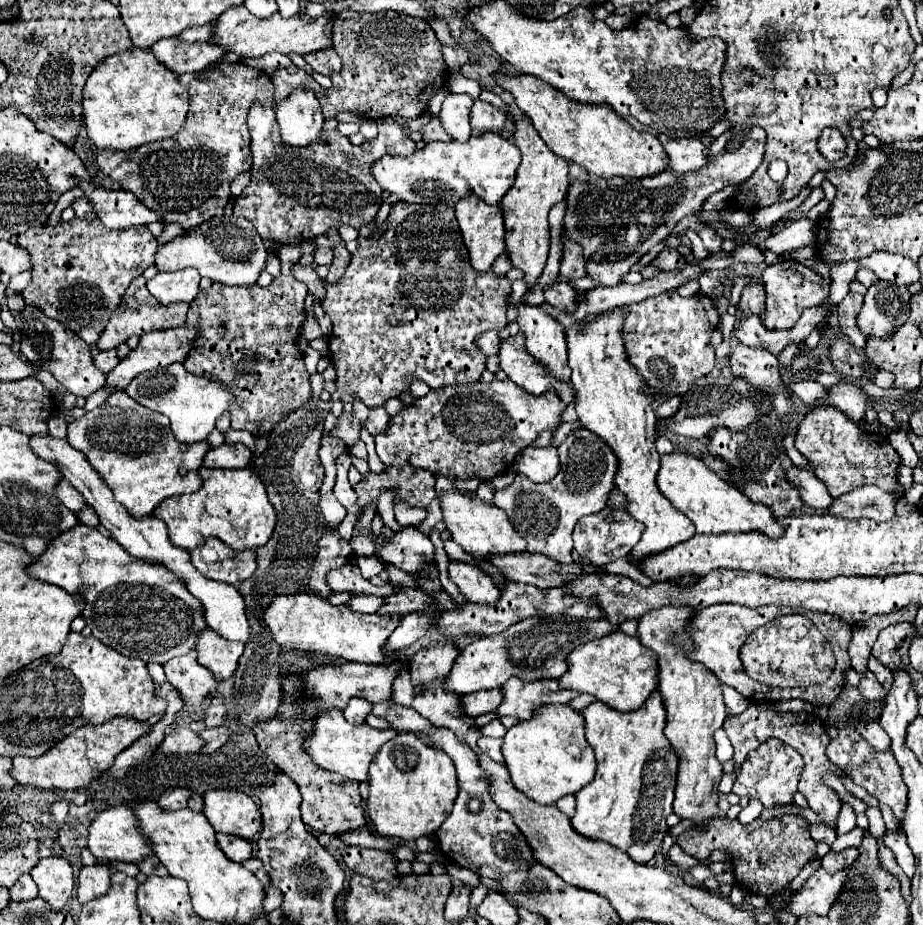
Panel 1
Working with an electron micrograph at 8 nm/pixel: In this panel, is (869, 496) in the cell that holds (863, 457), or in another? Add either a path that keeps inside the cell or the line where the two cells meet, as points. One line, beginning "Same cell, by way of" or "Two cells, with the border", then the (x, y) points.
Two cells, with the border (833, 498), (838, 498), (841, 494), (846, 494), (866, 485), (877, 486), (877, 488), (881, 488), (885, 492), (898, 495), (899, 498)

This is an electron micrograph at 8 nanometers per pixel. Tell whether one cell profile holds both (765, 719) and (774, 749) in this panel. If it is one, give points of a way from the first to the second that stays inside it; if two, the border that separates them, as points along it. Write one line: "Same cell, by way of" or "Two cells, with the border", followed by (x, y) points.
Two cells, with the border (748, 756), (749, 752), (758, 748), (759, 742), (767, 741), (771, 738), (778, 738), (781, 742), (785, 742), (790, 747), (795, 748), (801, 756)

